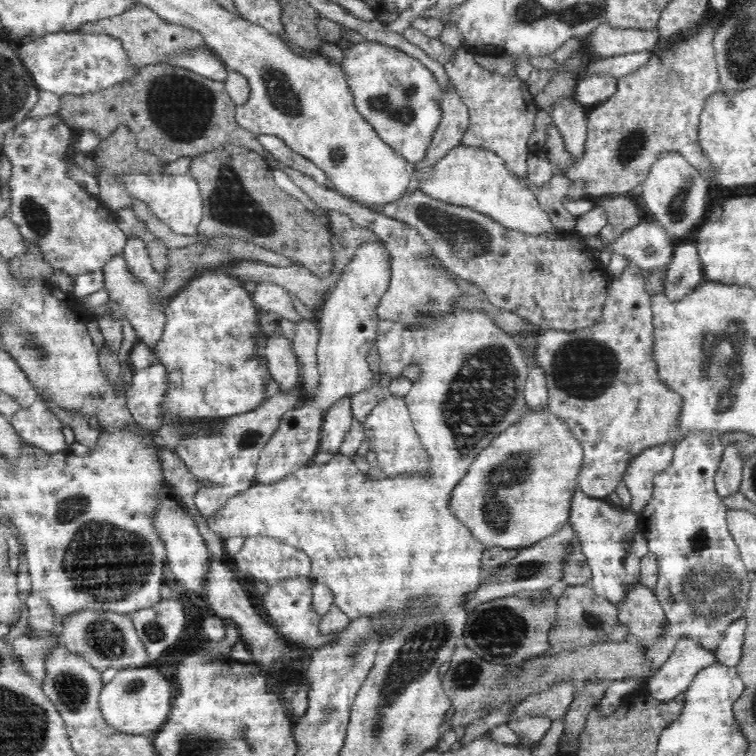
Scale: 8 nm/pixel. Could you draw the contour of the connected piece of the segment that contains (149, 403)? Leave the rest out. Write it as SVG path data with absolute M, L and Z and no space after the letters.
M158 361L154 365L147 368L140 368L132 375L132 384L128 389L125 389L127 398L127 407L130 409L132 417L141 426L142 429L151 431L160 430L164 424L164 411L162 411L162 402L166 396L166 368Z

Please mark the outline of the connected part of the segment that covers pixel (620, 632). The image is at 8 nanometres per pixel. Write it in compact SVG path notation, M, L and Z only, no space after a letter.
M591 581L568 586L558 597L556 619L549 634L552 652L572 651L599 643L618 643L629 636L628 627L618 617L618 608L610 600L597 596Z

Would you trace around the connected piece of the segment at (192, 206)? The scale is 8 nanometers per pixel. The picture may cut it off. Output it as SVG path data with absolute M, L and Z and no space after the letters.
M122 174L120 181L132 197L144 201L159 219L173 232L183 236L197 236L203 217L203 198L198 183L190 174Z

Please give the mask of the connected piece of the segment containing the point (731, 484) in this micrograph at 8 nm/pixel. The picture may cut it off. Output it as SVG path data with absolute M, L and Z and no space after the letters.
M728 444L715 476L715 487L720 498L732 496L740 490L743 468L744 462L740 458L737 446Z

